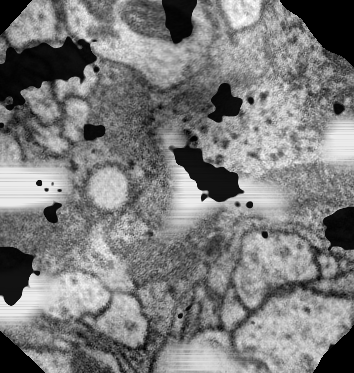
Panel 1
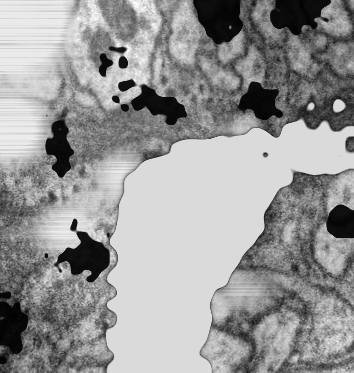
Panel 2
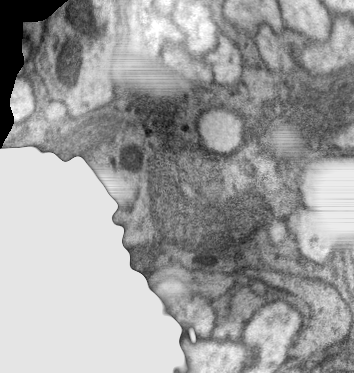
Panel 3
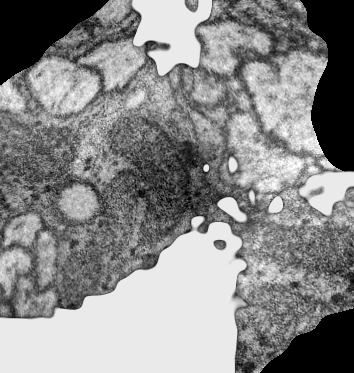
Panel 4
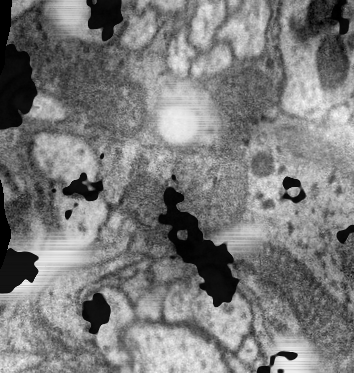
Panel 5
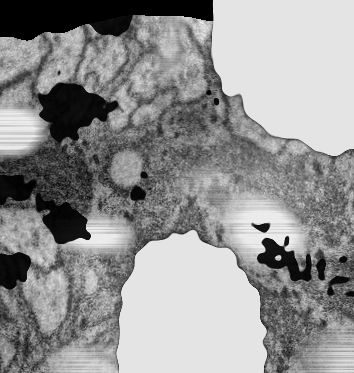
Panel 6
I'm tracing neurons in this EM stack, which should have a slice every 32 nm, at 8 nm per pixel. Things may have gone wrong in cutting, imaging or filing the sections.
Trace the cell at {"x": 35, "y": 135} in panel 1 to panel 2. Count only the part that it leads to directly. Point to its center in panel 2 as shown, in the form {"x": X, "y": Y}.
{"x": 252, "y": 69}

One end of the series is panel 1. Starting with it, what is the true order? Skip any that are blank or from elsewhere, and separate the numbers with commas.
1, 5, 3, 4, 6, 2

